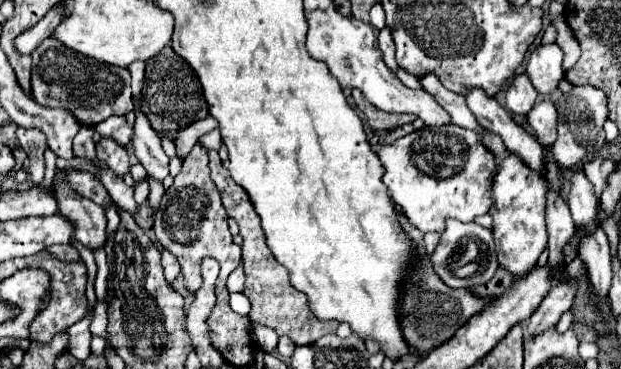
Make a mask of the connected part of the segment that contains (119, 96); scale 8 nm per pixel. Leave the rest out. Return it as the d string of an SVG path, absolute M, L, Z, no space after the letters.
M47 37L33 53L33 99L45 107L63 107L71 111L83 125L91 127L111 115L127 115L133 111L131 75L123 67L107 65L67 49L55 37Z

